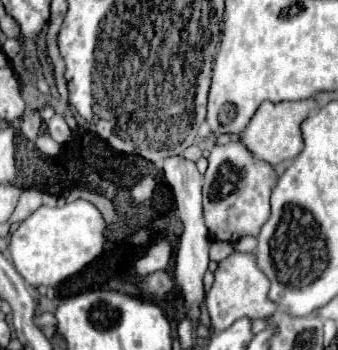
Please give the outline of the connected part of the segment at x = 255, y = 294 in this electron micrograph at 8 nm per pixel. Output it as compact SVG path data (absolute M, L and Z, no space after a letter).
M233 252L229 258L219 262L219 268L215 272L215 282L211 290L207 292L207 312L211 318L211 330L221 332L229 328L235 320L239 318L267 318L271 316L277 306L267 298L269 292L269 280L265 274L257 268L255 264L255 254L243 254L243 252Z

